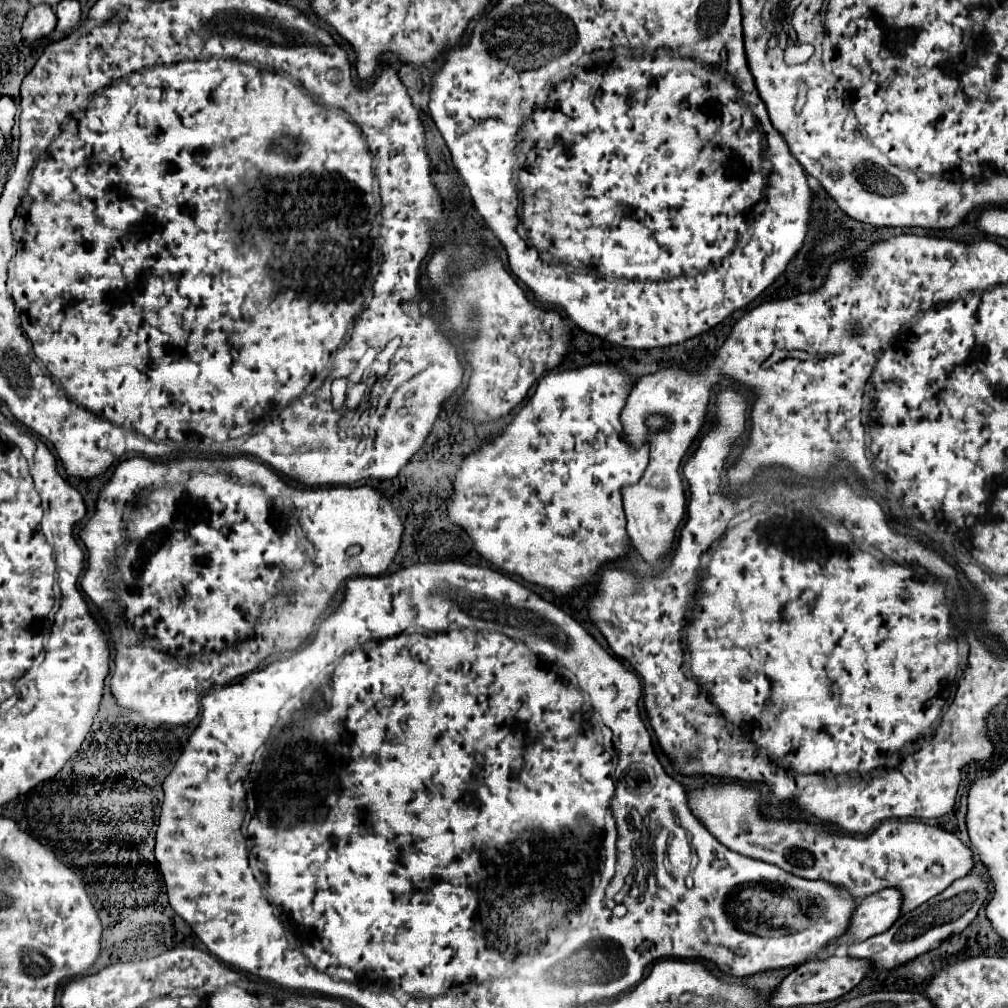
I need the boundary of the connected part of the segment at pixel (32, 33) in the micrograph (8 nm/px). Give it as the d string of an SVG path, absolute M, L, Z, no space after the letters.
M41 3L29 9L23 21L21 33L25 35L25 39L39 39L39 37L49 35L55 29L55 23L57 23L57 17L55 17L53 7Z

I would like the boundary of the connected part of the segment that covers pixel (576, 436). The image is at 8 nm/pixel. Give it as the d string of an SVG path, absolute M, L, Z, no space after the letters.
M587 365L587 367L579 367L579 369L567 369L567 371L549 371L547 375L541 377L533 397L523 405L523 409L507 425L505 433L499 435L493 445L483 447L481 451L469 455L463 461L463 465L459 467L459 471L455 475L455 483L453 483L455 493L453 493L451 505L449 505L449 519L453 523L461 525L469 533L479 555L483 555L485 559L489 559L499 569L503 569L511 575L519 575L525 581L531 581L531 583L537 583L537 585L551 589L555 595L573 593L575 587L591 581L605 563L621 561L628 555L629 537L625 533L625 513L623 513L623 503L621 503L621 487L637 483L639 477L643 475L645 467L647 467L647 461L649 461L649 449L647 447L631 449L623 439L623 427L619 421L619 415L621 415L621 409L623 409L625 399L629 395L629 387L631 387L631 379L621 369L617 369L613 365Z

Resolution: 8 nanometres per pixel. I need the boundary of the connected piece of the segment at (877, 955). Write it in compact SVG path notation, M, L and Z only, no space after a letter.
M967 875L963 879L957 879L943 893L931 897L927 903L913 909L911 913L901 915L893 923L891 929L865 939L863 943L849 945L847 955L857 957L857 959L869 959L875 965L875 971L893 969L897 965L903 965L931 949L937 949L947 937L961 933L977 917L979 909L987 903L989 895L991 895L991 889L989 889L987 877Z

